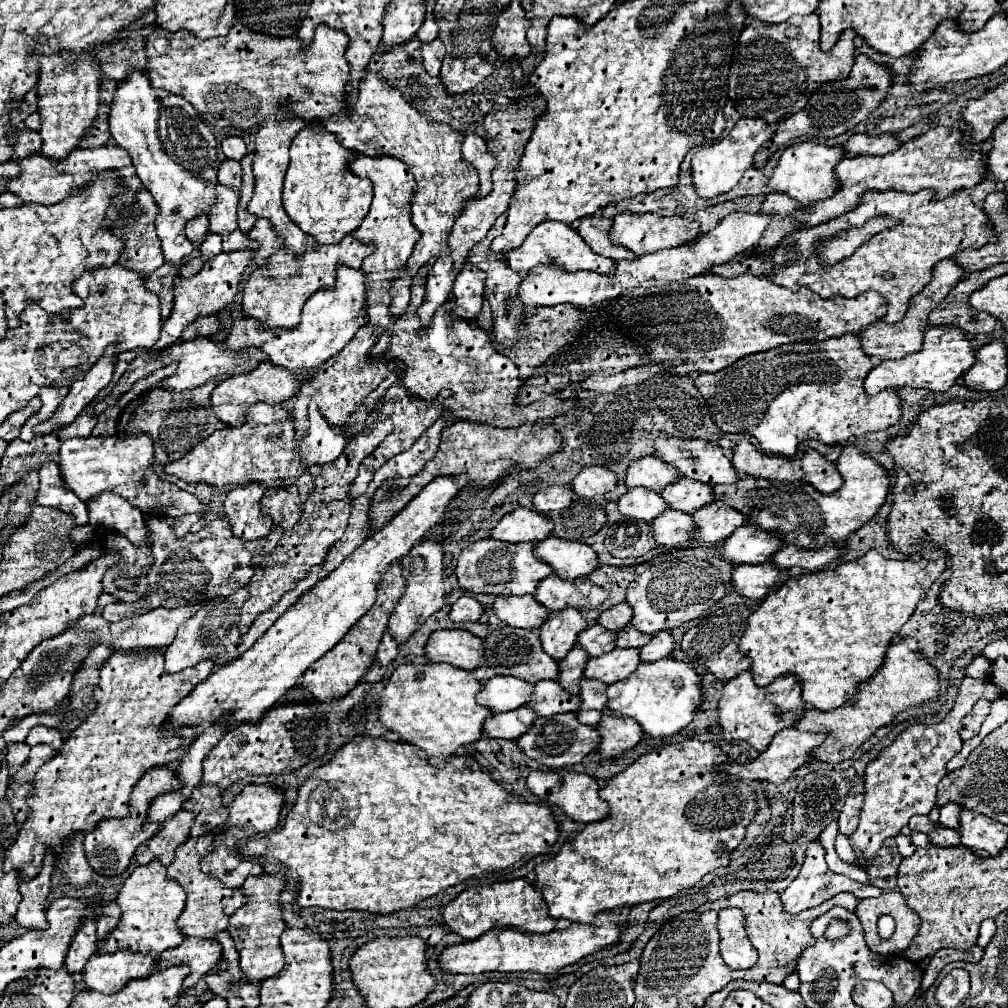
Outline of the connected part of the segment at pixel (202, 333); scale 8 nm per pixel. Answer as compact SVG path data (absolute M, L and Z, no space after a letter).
M217 313L207 315L207 317L197 317L195 323L191 323L191 325L183 331L181 339L185 341L185 339L195 339L195 337L211 337L217 329L219 329Z

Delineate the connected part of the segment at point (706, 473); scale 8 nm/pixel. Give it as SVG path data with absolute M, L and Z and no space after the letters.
M659 431L659 435L655 437L655 455L673 465L675 469L679 469L685 477L689 479L697 479L709 485L715 483L735 483L739 477L731 465L731 461L723 455L721 447L717 447L711 441L703 441L703 439L677 439L665 431Z

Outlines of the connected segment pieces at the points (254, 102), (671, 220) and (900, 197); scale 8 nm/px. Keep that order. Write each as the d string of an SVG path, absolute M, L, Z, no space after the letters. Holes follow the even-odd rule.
M241 23L233 25L225 37L213 37L213 39L199 39L189 31L171 33L165 29L157 29L147 39L149 81L157 89L165 89L169 93L175 93L187 99L215 127L249 129L261 123L269 115L293 113L305 121L323 121L325 129L335 133L339 143L347 149L353 149L357 153L371 155L371 157L389 155L409 165L413 171L415 183L417 183L413 199L411 199L411 219L413 219L413 225L421 231L421 239L407 261L407 271L401 271L395 275L395 283L391 291L395 303L407 303L409 287L411 287L409 279L425 263L425 257L447 255L449 247L447 247L445 237L449 235L453 221L463 207L463 201L467 197L477 195L479 175L473 167L469 167L469 163L461 155L465 133L453 129L451 125L433 121L429 113L417 111L409 101L403 99L403 93L397 87L389 85L381 75L377 75L377 71L365 69L365 77L359 81L359 97L355 103L351 103L349 93L347 93L347 85L351 77L349 63L345 59L347 47L349 47L349 37L343 31L331 29L327 25L317 25L315 37L311 45L307 47L303 47L303 41L297 35L269 37L269 35L251 31Z
M623 211L613 217L613 227L609 231L609 239L617 245L631 249L635 255L647 255L669 247L679 247L681 243L691 243L699 237L699 223L687 221L685 217L661 217L659 213L631 213Z
M869 189L863 193L857 207L843 213L841 217L835 217L815 227L799 227L793 233L785 235L779 245L775 245L769 253L769 261L773 263L773 267L767 277L775 285L783 285L787 289L799 289L803 285L811 287L825 299L831 299L833 295L857 297L869 289L877 291L887 301L887 315L883 317L883 321L897 323L905 317L909 299L917 295L917 291L921 291L925 283L929 283L931 269L937 261L953 257L955 253L967 247L979 249L985 243L995 243L995 231L991 231L991 227L987 225L989 221L985 213L971 203L971 197L965 189L955 191L945 199L935 199L933 191L929 189L923 189L913 195L893 189ZM875 217L891 217L897 219L899 225L875 233L843 261L835 265L821 265L817 253L819 243L841 235L853 227L863 227Z

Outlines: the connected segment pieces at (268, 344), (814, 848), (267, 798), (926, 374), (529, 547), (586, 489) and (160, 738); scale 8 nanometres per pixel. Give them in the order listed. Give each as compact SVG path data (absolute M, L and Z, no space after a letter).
M337 265L335 285L331 289L319 289L315 291L301 315L301 323L297 327L277 327L273 331L257 329L253 319L237 319L235 325L229 329L229 337L225 345L233 351L239 351L243 347L259 347L269 355L269 361L275 365L281 365L289 371L303 369L311 371L319 367L323 361L339 353L357 333L361 325L367 323L367 317L363 315L367 307L367 273L363 269L351 269L347 265Z
M815 839L815 841L811 841L811 843L807 845L805 861L803 861L803 865L801 865L801 871L799 871L799 875L793 879L793 883L781 893L781 901L783 901L785 911L789 911L789 913L795 915L795 913L799 913L799 911L803 911L803 909L811 909L811 907L821 905L823 901L831 899L833 895L837 895L837 893L841 893L841 891L851 891L857 899L877 897L877 895L881 893L881 889L875 887L875 885L863 885L863 883L857 883L857 881L853 881L853 879L849 879L849 877L831 873L829 867L827 867L827 863L825 863L825 849L823 849L821 841Z
M247 785L229 805L227 827L223 833L233 829L245 831L271 831L279 823L279 811L283 807L283 795L271 785Z
M937 325L929 327L923 337L921 351L907 355L897 361L881 361L877 367L869 371L865 377L865 391L875 395L883 389L901 389L901 387L923 387L931 391L947 391L971 365L975 359L975 349L965 339L965 333L953 325Z
M481 539L469 543L457 559L457 581L465 591L491 593L491 595L527 595L533 593L537 583L551 575L553 569L533 555L533 543L501 543L495 539Z
M589 465L579 471L579 475L571 481L571 489L577 497L595 497L613 491L617 477L613 471L601 465Z
M145 649L145 651L113 651L109 659L99 667L99 683L93 691L95 699L95 709L89 713L89 717L75 729L71 735L63 741L61 751L43 763L35 775L35 781L31 785L31 791L27 795L27 805L31 809L29 817L23 821L19 837L15 843L9 847L5 853L5 871L17 869L25 879L31 879L37 875L45 851L51 847L59 847L63 839L75 831L93 831L95 823L107 817L125 817L127 803L131 789L135 783L141 779L141 775L151 769L151 767L161 767L171 761L179 761L187 749L199 735L199 727L179 727L179 729L163 729L165 719L169 711L183 699L187 697L193 687L201 681L205 681L213 667L213 659L203 659L191 669L183 669L179 673L167 673L165 667L165 657L159 649Z

